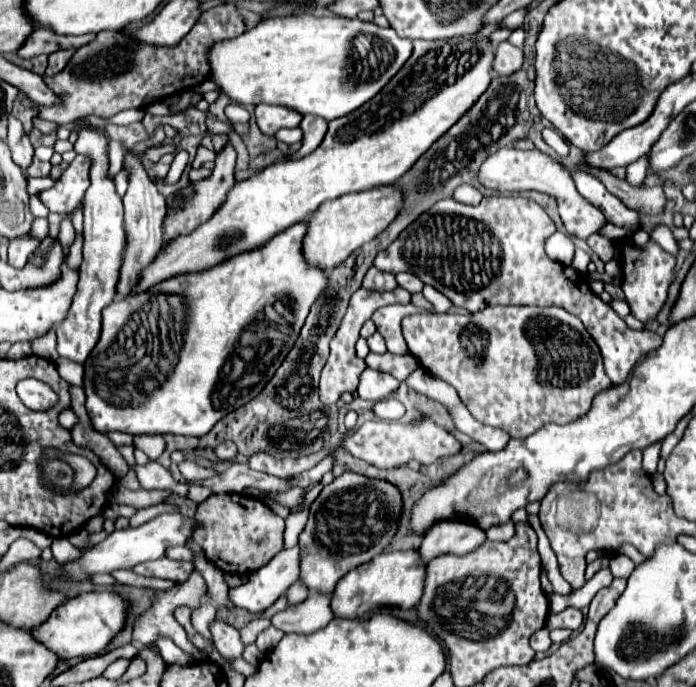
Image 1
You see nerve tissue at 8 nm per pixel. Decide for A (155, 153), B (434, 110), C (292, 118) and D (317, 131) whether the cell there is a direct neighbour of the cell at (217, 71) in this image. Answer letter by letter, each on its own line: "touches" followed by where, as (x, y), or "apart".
A: apart
B: touches (381, 89)
C: touches (281, 105)
D: touches (317, 115)

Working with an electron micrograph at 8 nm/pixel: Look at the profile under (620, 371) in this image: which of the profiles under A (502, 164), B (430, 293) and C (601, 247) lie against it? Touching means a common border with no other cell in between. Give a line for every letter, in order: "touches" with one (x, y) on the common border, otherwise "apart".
A: touches (505, 193)
B: touches (440, 293)
C: apart

